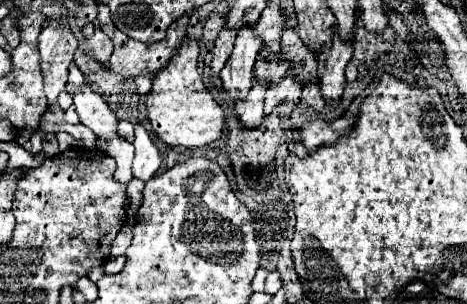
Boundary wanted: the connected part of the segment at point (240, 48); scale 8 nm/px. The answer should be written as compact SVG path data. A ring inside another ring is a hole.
M254 25L242 27L236 35L234 51L228 63L224 65L224 69L220 71L222 85L234 101L246 99L252 87L252 69L260 49L262 49L262 43L260 43L260 37L254 33Z

